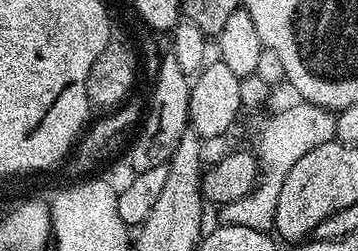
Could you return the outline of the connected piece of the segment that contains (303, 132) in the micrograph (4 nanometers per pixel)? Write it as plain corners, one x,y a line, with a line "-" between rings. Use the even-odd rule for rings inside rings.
295,101
295,106
279,112
262,126
258,134
258,150
256,157
260,167
258,185
252,193
240,200
232,200
232,204
221,207
221,221
228,226
240,228
256,228
269,231
276,216
276,200
280,200
280,188
284,188
284,176
292,172
292,164
301,160
312,148
320,148
320,144
328,144
336,139
337,113
325,110
311,102

